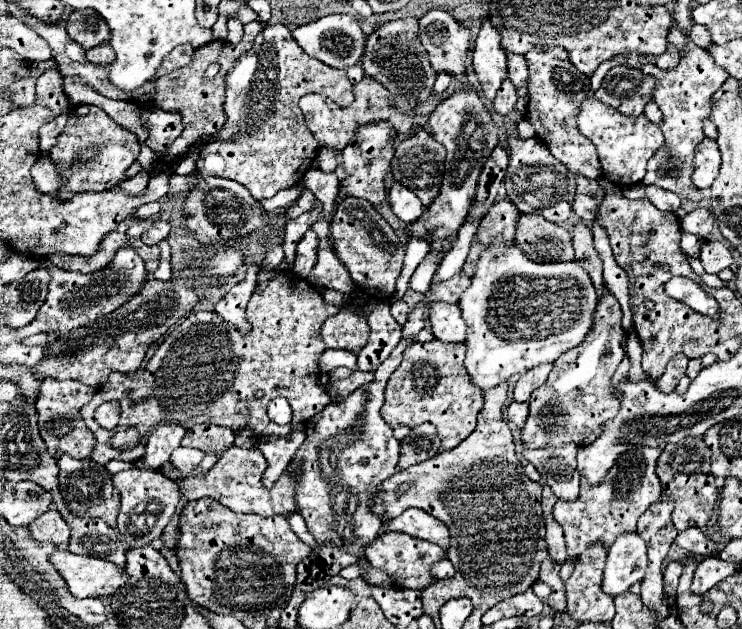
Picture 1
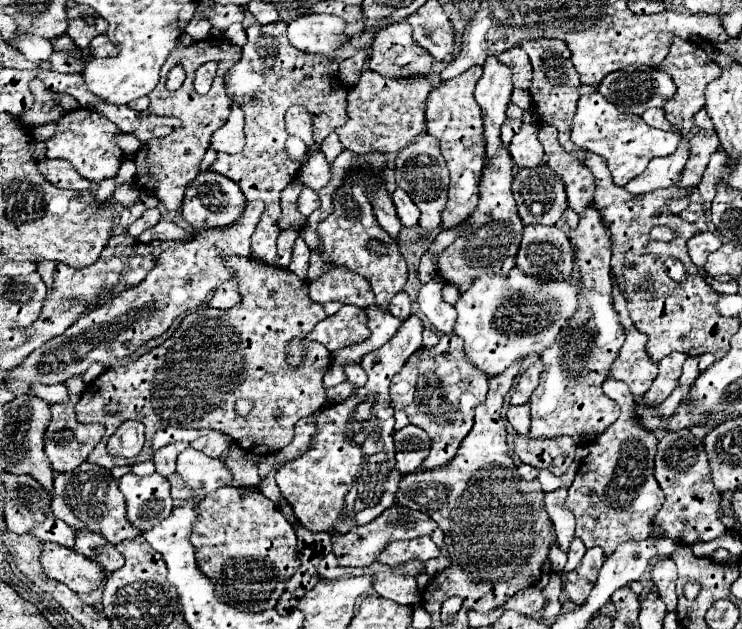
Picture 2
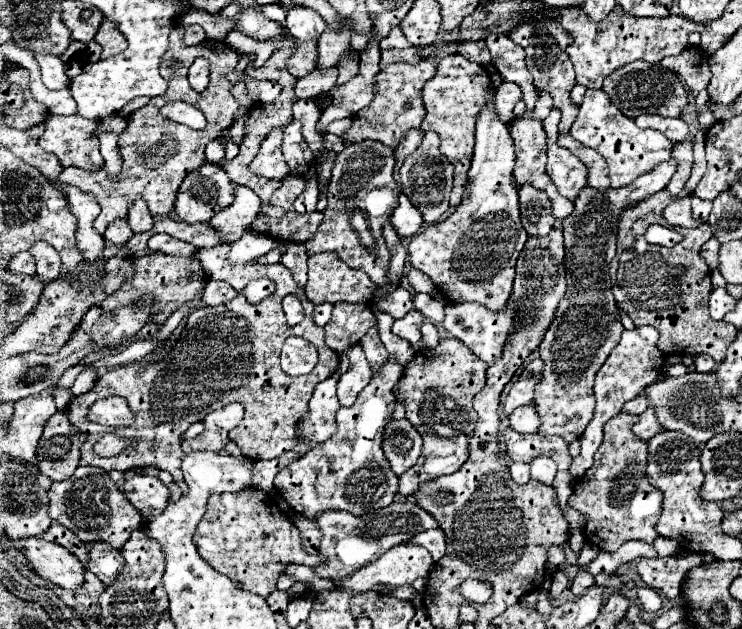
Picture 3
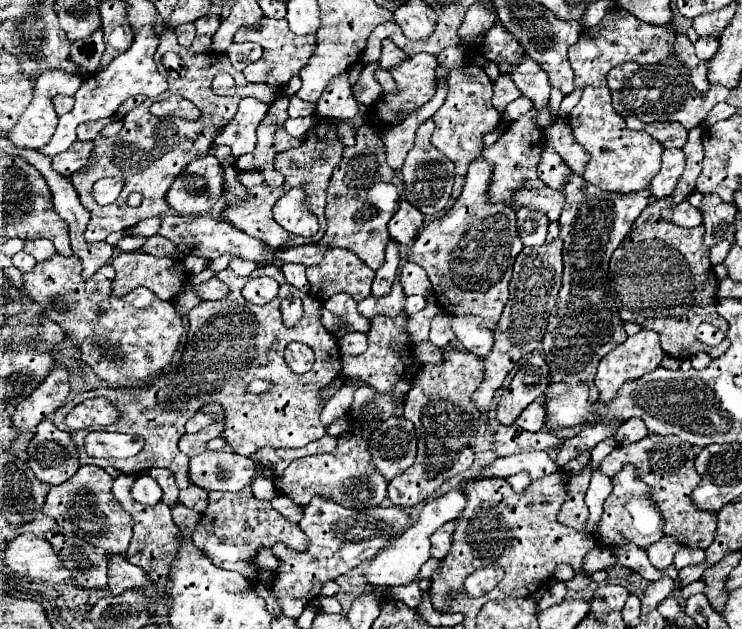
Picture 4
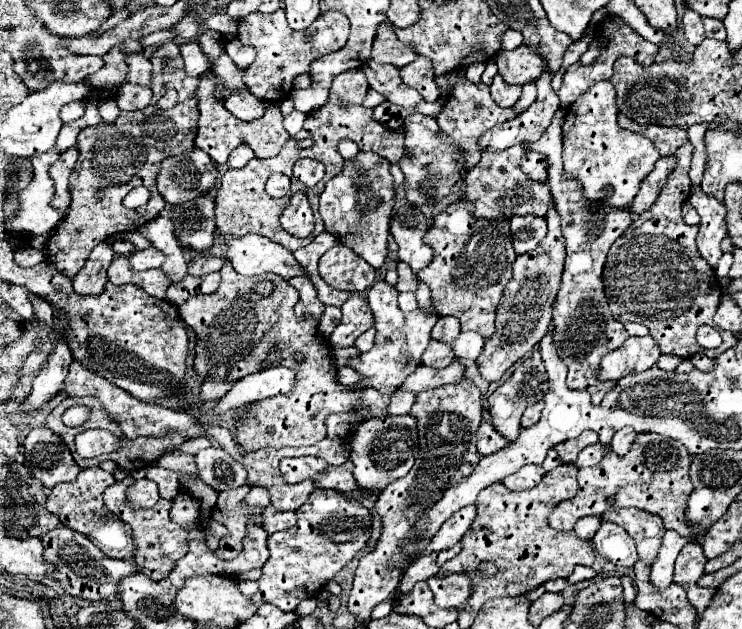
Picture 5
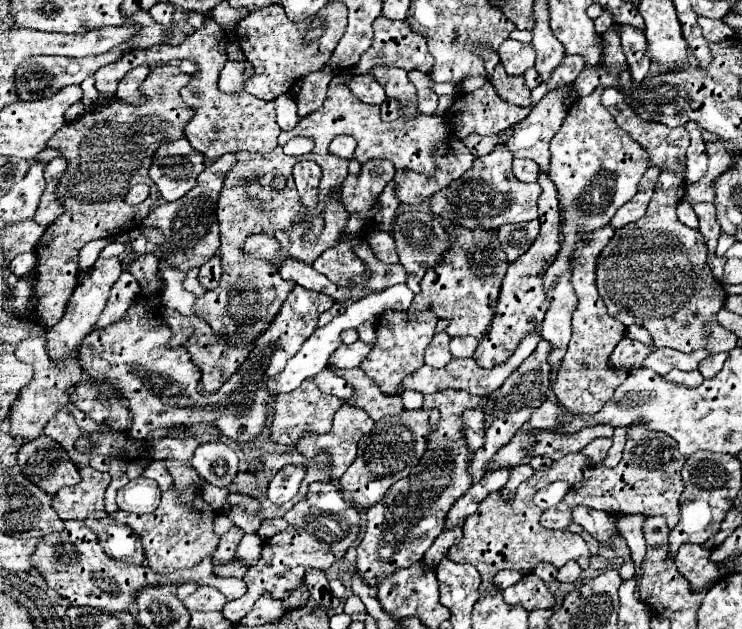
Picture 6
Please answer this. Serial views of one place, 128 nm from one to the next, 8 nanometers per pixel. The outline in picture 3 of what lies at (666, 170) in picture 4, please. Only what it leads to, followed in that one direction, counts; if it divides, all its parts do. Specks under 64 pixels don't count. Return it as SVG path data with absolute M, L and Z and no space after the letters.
M688 138L684 142L678 142L672 150L672 158L678 160L678 170L676 174L672 176L670 184L666 186L666 190L672 194L672 196L678 196L678 192L684 188L684 184L688 182L690 178L690 172L692 172L692 164L694 164L694 158L692 158L692 146L694 142Z

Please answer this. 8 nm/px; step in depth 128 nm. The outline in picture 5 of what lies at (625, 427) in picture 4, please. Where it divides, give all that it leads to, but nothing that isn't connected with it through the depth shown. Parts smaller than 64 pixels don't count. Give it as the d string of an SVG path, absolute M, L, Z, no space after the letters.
M630 426L618 430L614 434L614 438L612 438L612 452L624 456L630 450L630 444L636 440L636 436L638 436L638 432L634 428L630 428Z

